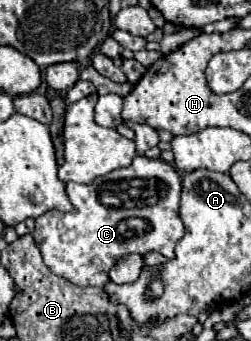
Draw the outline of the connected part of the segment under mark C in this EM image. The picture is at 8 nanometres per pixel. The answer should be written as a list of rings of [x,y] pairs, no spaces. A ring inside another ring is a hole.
[[[135,155],[129,167],[97,177],[91,185],[69,181],[67,195],[73,211],[47,211],[43,217],[37,217],[33,239],[45,265],[55,275],[79,287],[103,287],[109,281],[107,273],[115,261],[129,253],[145,255],[159,251],[165,257],[173,257],[177,241],[185,235],[185,227],[179,219],[181,177],[173,165],[161,159]],[[131,187],[139,189],[137,199],[131,199]]]

